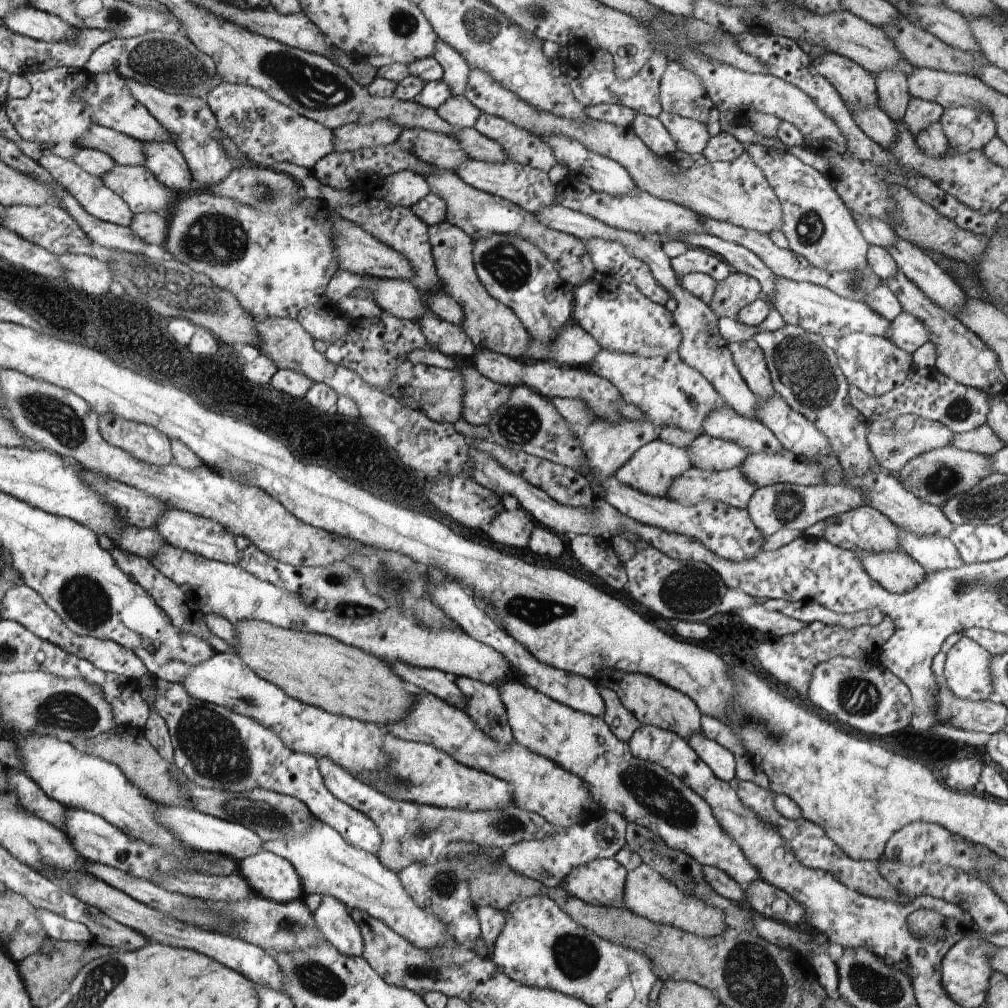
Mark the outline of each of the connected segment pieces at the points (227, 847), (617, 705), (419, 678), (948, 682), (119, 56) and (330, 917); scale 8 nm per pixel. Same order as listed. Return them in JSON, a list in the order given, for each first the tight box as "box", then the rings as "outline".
[{"box":[156,805,264,862],"outline":[[[158,805],[158,808],[156,808],[156,820],[160,820],[160,824],[164,828],[174,832],[186,846],[192,846],[195,850],[214,855],[224,855],[233,858],[237,862],[259,853],[264,846],[264,841],[252,828],[246,828],[244,824],[222,820],[194,808]]]},{"box":[597,686,641,742],"outline":[[[597,686],[600,691],[600,696],[606,702],[606,711],[603,719],[614,730],[615,735],[624,742],[628,742],[632,738],[632,734],[640,728],[641,723],[629,711],[624,708],[620,702],[618,694],[610,688]]]},{"box":[390,662,466,708],"outline":[[[392,662],[390,665],[414,691],[434,694],[454,708],[466,708],[466,699],[455,683],[454,677],[438,669],[408,666],[404,662]]]},{"box":[943,636,994,702],"outline":[[[963,636],[946,653],[943,683],[956,698],[972,700],[972,702],[988,700],[990,694],[994,692],[992,670],[990,670],[992,657],[993,655],[984,650],[975,640],[970,640],[967,636]]]},{"box":[84,28,222,98],"outline":[[[182,28],[174,34],[154,31],[137,37],[116,37],[100,45],[88,58],[84,69],[89,75],[118,72],[125,79],[154,85],[170,94],[202,98],[222,82],[216,74],[215,60],[200,52]]]},{"box":[315,895,363,956],"outline":[[[323,895],[320,906],[315,910],[315,920],[325,940],[344,953],[344,956],[362,956],[363,932],[341,900]]]}]

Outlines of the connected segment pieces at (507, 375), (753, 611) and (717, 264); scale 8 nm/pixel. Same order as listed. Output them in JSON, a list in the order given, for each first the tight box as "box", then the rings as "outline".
[{"box":[474,346,525,388],"outline":[[[475,346],[474,361],[475,368],[488,380],[511,388],[521,384],[518,374],[525,363],[521,360],[494,352],[487,347]]]},{"box":[735,604,807,637],"outline":[[[754,604],[750,608],[735,611],[742,620],[760,632],[768,633],[772,637],[796,634],[807,624],[790,618],[778,611],[769,611],[762,605]]]},{"box":[671,247,733,281],"outline":[[[688,247],[684,254],[671,258],[671,265],[678,278],[688,273],[704,273],[714,280],[723,281],[733,273],[718,256],[698,247]]]}]

